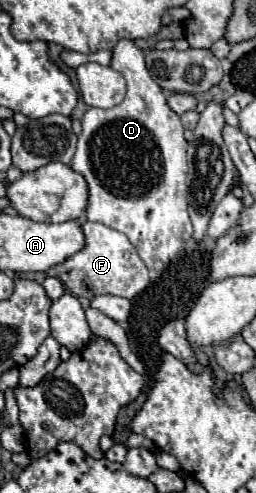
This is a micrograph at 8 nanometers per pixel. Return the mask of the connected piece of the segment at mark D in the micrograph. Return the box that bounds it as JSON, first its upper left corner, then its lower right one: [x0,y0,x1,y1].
[71,39,191,271]

